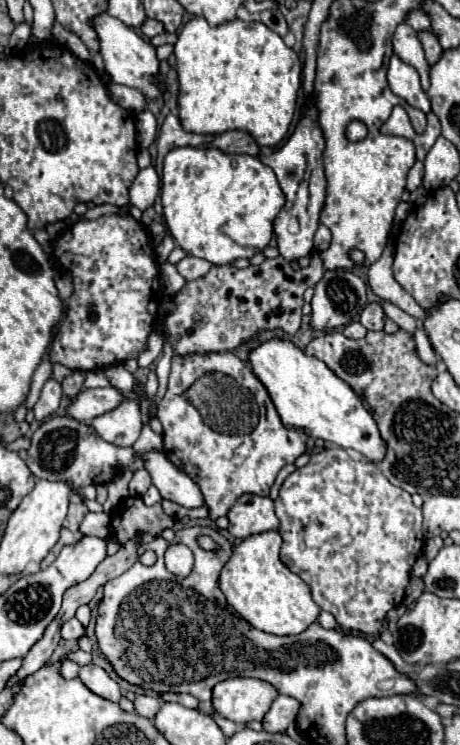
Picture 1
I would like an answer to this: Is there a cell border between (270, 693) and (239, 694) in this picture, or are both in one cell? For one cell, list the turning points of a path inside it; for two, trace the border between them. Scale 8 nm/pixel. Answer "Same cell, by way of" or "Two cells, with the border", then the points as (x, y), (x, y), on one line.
Same cell, by way of (252, 698)

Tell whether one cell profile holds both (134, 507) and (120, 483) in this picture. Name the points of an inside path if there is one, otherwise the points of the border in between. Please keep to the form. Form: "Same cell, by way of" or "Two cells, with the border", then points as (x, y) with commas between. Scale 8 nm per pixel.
Two cells, with the border (110, 515), (111, 511), (113, 511), (113, 509), (120, 502), (122, 502), (122, 500), (124, 500), (124, 498), (129, 497), (129, 495)

